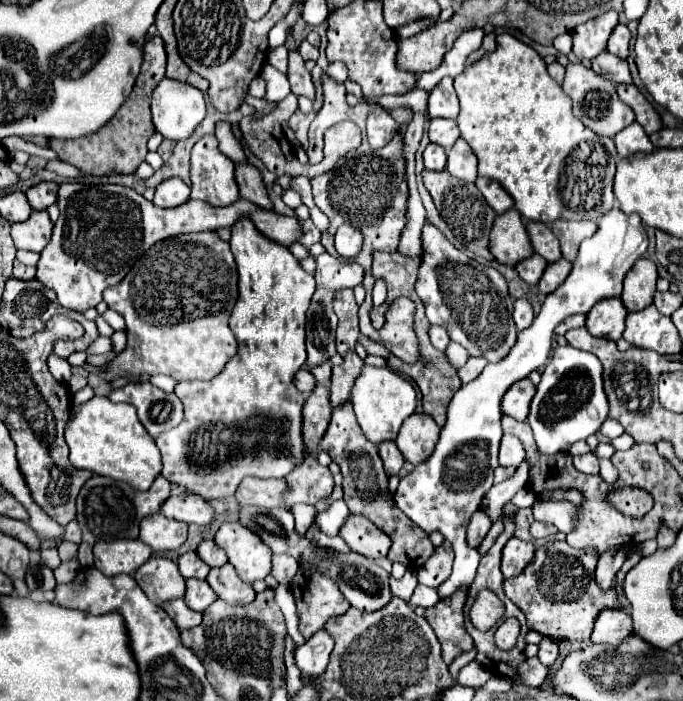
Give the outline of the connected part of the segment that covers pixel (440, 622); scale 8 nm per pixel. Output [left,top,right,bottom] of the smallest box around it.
[426,587,474,665]

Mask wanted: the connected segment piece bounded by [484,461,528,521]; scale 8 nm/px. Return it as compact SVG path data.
M524 461L516 473L508 479L504 479L502 483L494 485L486 497L484 497L484 511L492 517L492 521L496 521L502 515L502 507L504 503L508 503L522 487L526 487L526 477L528 477L528 463Z

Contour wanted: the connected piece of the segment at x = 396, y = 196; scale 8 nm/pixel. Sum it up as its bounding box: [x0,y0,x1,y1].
[312,133,408,341]

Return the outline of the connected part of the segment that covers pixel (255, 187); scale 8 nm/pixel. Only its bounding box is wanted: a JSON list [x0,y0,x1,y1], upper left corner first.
[234,161,272,209]

